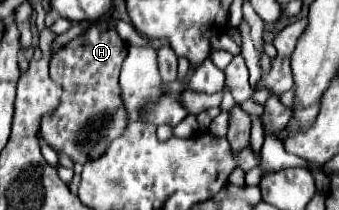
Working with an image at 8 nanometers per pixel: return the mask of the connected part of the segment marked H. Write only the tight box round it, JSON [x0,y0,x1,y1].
[42,19,128,163]

